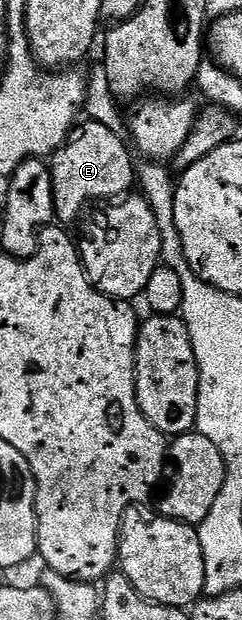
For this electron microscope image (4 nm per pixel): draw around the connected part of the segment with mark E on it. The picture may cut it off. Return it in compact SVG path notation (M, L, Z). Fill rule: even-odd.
M98 120L81 124L73 129L64 147L53 153L50 164L54 187L54 215L66 226L70 226L82 211L87 211L86 203L89 200L105 201L107 198L125 197L136 184L136 160L130 157L131 149L127 141L122 141L108 125L101 124Z

